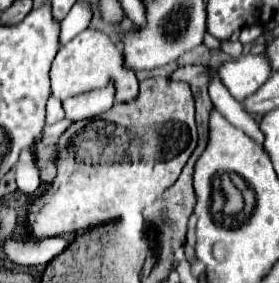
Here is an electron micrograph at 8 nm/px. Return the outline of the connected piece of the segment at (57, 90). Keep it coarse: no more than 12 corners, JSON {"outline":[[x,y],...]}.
{"outline":[[89,28],[57,52],[51,90],[65,98],[117,88],[139,94],[135,74],[105,32]]}

